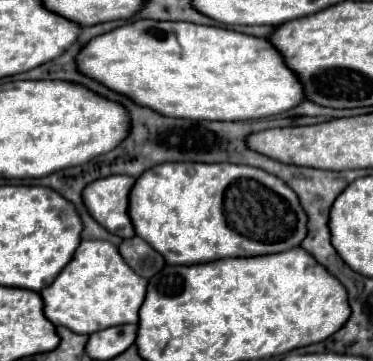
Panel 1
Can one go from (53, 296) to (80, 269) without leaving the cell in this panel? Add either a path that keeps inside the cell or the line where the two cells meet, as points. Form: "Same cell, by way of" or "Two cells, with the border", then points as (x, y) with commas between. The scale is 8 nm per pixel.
Same cell, by way of (56, 292)

